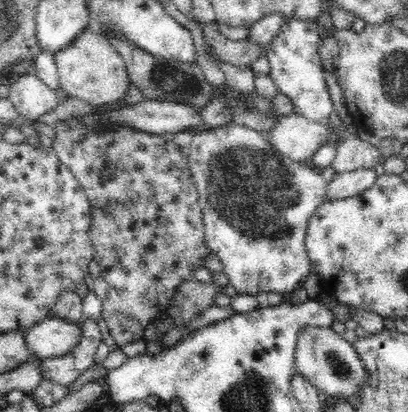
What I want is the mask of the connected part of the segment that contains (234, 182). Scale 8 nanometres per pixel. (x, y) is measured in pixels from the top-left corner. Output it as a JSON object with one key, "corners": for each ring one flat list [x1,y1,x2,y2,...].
{"corners":[[229,123,219,128,208,130,193,131,192,141,189,147,188,163,195,187,198,191,198,204,202,210,202,224,204,231,204,243,206,248,212,252,213,256,217,256,223,262,223,274,229,278,231,286,235,288,238,294,259,294,259,292,277,292,286,296,291,294,291,290,301,287,301,280,306,278,311,272,311,263,307,256,307,248,305,248,305,232,307,232,309,218,313,212,317,210,325,201,327,201,327,190,330,182,324,178,321,169,314,168,313,164,306,161,294,161,283,153,275,150,275,146,269,144,266,133,259,132,244,126]]}

